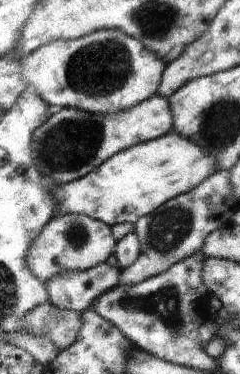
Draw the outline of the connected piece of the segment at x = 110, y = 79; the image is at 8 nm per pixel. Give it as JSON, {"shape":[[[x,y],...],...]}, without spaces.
{"shape":[[[117,29],[45,44],[29,53],[20,74],[28,89],[35,90],[48,104],[112,114],[129,110],[155,94],[165,66],[162,59],[140,41]]]}

